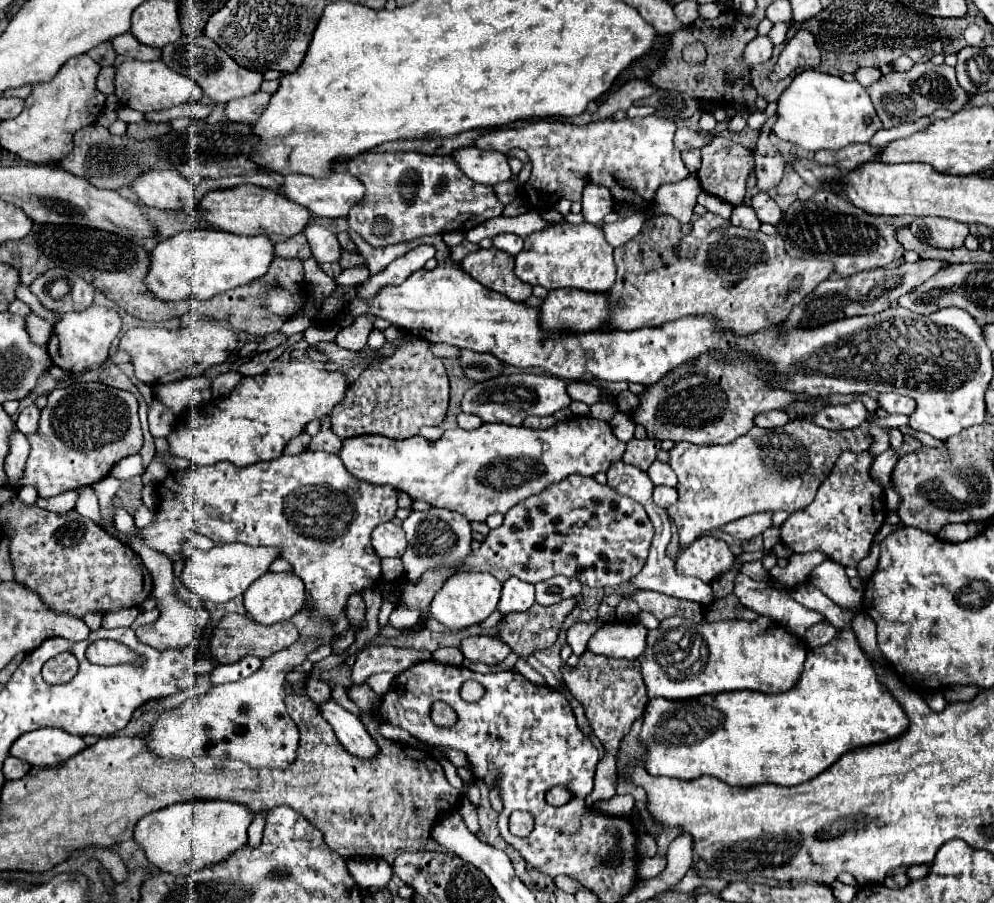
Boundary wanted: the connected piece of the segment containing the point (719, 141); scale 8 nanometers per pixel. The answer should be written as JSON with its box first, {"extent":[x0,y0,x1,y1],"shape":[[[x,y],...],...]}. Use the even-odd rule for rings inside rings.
{"extent":[697,137,755,207],"shape":[[[715,137],[707,147],[701,149],[701,155],[703,155],[703,161],[701,161],[701,169],[699,169],[697,177],[699,177],[699,183],[701,183],[703,191],[731,203],[733,207],[741,205],[743,197],[745,197],[747,177],[749,177],[749,173],[753,171],[753,165],[755,165],[753,151],[749,151],[747,147],[743,147],[739,143],[733,143],[729,139]]]}

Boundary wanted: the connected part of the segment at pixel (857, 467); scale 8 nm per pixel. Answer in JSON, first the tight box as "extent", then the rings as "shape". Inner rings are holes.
{"extent":[781,451,885,567],"shape":[[[867,451],[861,455],[841,455],[829,477],[821,483],[815,501],[809,507],[791,513],[791,517],[781,525],[781,541],[793,553],[823,551],[843,567],[857,567],[857,563],[867,557],[873,535],[885,521],[885,493],[869,477],[871,461],[873,457]]]}

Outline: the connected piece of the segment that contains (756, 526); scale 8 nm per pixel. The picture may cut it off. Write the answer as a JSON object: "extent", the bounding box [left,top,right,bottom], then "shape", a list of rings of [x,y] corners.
{"extent":[723,511,773,539],"shape":[[[765,511],[765,513],[741,517],[729,525],[725,525],[723,531],[737,539],[753,539],[753,537],[761,535],[765,529],[769,529],[771,525],[773,525],[773,513]]]}

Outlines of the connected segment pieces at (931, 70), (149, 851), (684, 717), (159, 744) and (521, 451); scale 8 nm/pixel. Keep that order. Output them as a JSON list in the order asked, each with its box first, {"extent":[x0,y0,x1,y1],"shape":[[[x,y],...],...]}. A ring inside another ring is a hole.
[{"extent":[867,61,971,129],"shape":[[[931,61],[927,63],[915,63],[909,71],[891,71],[887,75],[881,75],[873,85],[867,87],[867,93],[875,105],[875,111],[883,123],[885,129],[899,127],[903,123],[915,123],[921,117],[933,115],[937,109],[947,109],[947,111],[961,111],[971,95],[957,83],[957,71],[955,67],[949,65],[935,65]]]},{"extent":[133,799,253,875],"shape":[[[191,799],[145,815],[137,823],[133,837],[157,869],[173,875],[189,875],[197,869],[225,861],[233,851],[243,847],[247,843],[247,829],[251,821],[253,813],[243,803]]]},{"extent":[641,583,909,785],"shape":[[[805,583],[801,587],[795,587],[791,591],[793,599],[809,609],[819,611],[821,615],[825,615],[825,619],[835,627],[837,635],[823,647],[819,649],[811,649],[807,653],[807,661],[805,661],[805,669],[801,673],[801,679],[797,683],[797,687],[793,687],[793,691],[785,691],[785,693],[777,693],[777,695],[765,695],[765,693],[755,693],[755,691],[729,691],[729,693],[717,693],[717,695],[701,695],[697,699],[687,699],[687,701],[679,701],[679,703],[671,703],[667,699],[653,699],[647,703],[645,707],[645,721],[643,721],[643,731],[641,731],[641,741],[645,743],[645,749],[649,751],[647,755],[647,773],[649,775],[663,775],[663,777],[675,777],[675,779],[697,779],[699,775],[713,775],[719,777],[721,781],[725,781],[727,785],[759,785],[759,783],[775,783],[775,785],[799,785],[805,783],[817,775],[821,775],[825,769],[829,769],[843,753],[849,753],[851,749],[861,749],[861,747],[869,747],[869,745],[879,745],[879,743],[887,743],[893,741],[897,737],[901,737],[907,729],[909,729],[909,717],[903,711],[901,703],[895,699],[895,695],[887,689],[887,685],[883,685],[871,665],[871,661],[865,657],[865,653],[861,651],[857,637],[851,629],[851,623],[857,615],[857,609],[843,609],[841,605],[833,603],[829,597],[825,597],[817,587],[813,587],[811,583]]]},{"extent":[149,635,323,769],"shape":[[[321,635],[299,639],[287,649],[277,651],[247,679],[211,687],[205,695],[195,695],[179,709],[169,709],[155,721],[149,739],[151,749],[165,757],[201,757],[241,759],[251,767],[285,769],[297,751],[299,731],[285,711],[285,675],[303,665],[309,653],[323,645]]]},{"extent":[339,419,627,521],"shape":[[[571,419],[565,423],[557,423],[549,429],[529,429],[529,427],[515,427],[505,423],[483,423],[479,429],[463,431],[451,429],[445,431],[437,441],[425,441],[419,435],[391,441],[379,435],[359,435],[343,439],[343,447],[339,451],[341,461],[345,463],[347,471],[361,481],[369,481],[375,485],[393,485],[409,493],[411,499],[423,499],[433,507],[445,507],[465,515],[469,521],[485,521],[491,513],[507,513],[513,505],[521,503],[523,499],[541,493],[547,485],[559,483],[571,473],[579,475],[595,475],[599,471],[607,471],[611,463],[619,461],[625,453],[627,443],[619,441],[613,435],[613,429],[605,421],[597,419]]]}]

